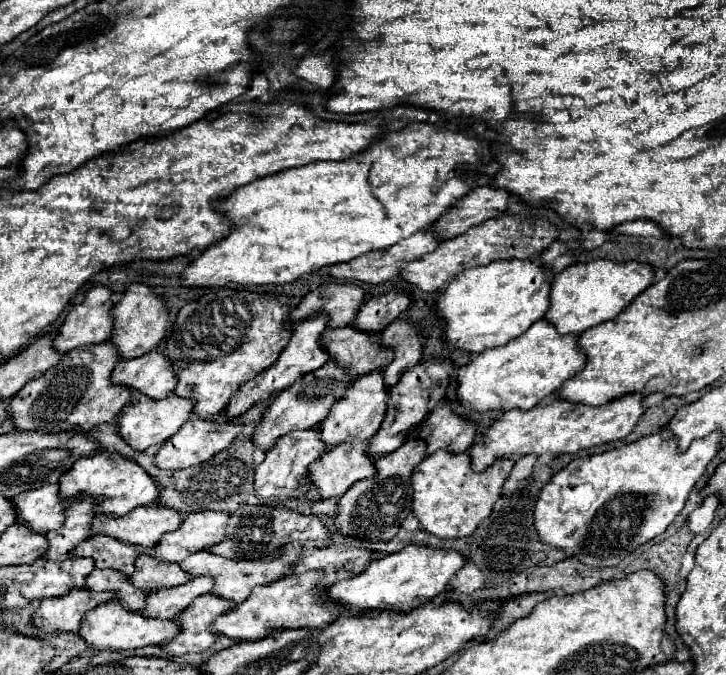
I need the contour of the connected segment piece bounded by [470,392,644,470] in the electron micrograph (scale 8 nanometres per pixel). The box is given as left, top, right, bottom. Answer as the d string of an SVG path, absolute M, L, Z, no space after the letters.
M624 394L620 398L614 398L612 402L604 404L604 406L588 406L588 404L574 404L574 402L568 402L568 400L556 400L552 404L546 404L546 406L534 406L530 410L508 410L504 412L490 428L488 432L484 434L484 442L482 444L474 444L470 448L470 454L472 454L472 466L474 470L484 470L486 466L490 466L494 460L498 458L520 458L520 456L526 456L526 454L546 454L546 452L552 452L552 454L574 454L582 448L590 448L590 446L600 446L600 444L606 444L606 442L612 442L612 440L620 440L624 436L628 436L634 426L638 424L638 420L644 416L644 394Z

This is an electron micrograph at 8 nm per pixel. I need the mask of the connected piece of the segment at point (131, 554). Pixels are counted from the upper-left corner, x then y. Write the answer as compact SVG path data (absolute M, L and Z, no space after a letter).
M94 536L82 542L82 546L74 550L74 554L90 556L94 558L98 568L114 568L124 574L134 574L134 562L140 556L138 546L124 544L112 536Z

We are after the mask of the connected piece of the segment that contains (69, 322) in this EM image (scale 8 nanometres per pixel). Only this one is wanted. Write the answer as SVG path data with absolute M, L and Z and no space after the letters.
M94 286L84 296L84 302L74 306L54 340L54 348L66 354L72 348L104 342L114 332L114 318L110 316L114 308L112 290L106 286Z

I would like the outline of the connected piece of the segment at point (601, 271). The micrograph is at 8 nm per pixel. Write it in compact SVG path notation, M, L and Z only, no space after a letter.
M606 258L568 266L566 270L554 276L550 310L546 314L546 320L550 320L560 334L568 334L568 332L582 334L584 330L592 326L598 326L606 320L616 318L626 306L634 302L636 296L640 296L648 286L652 286L654 274L656 274L656 268L652 264L614 262Z

